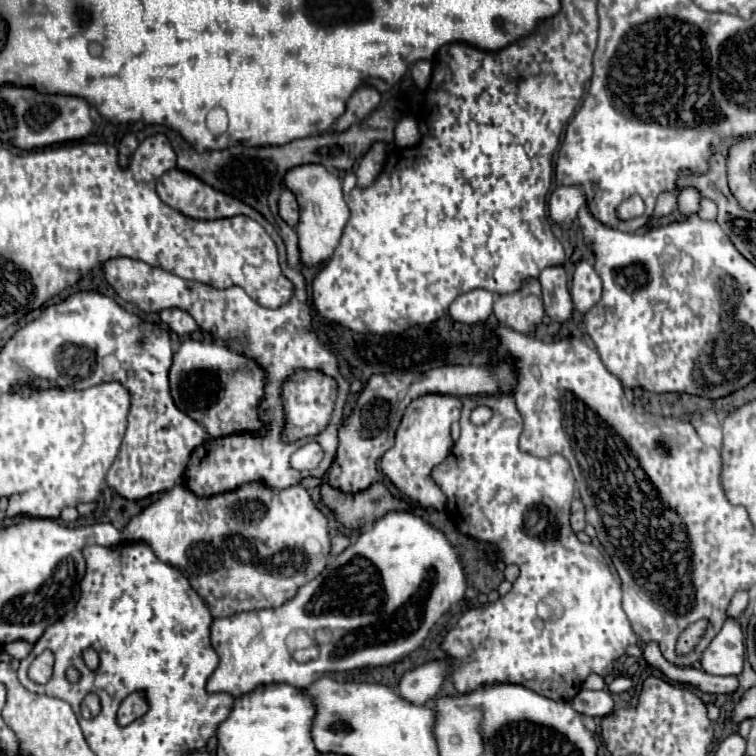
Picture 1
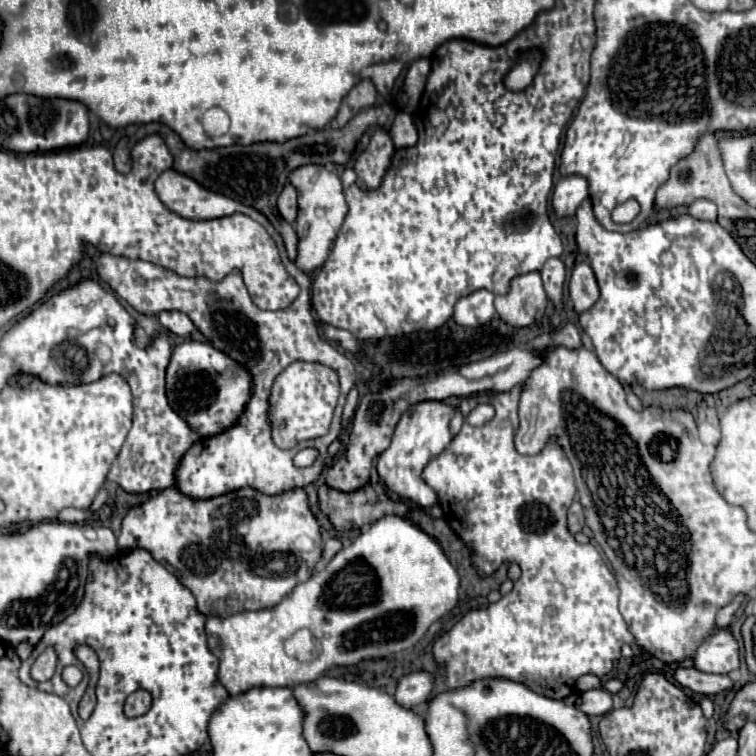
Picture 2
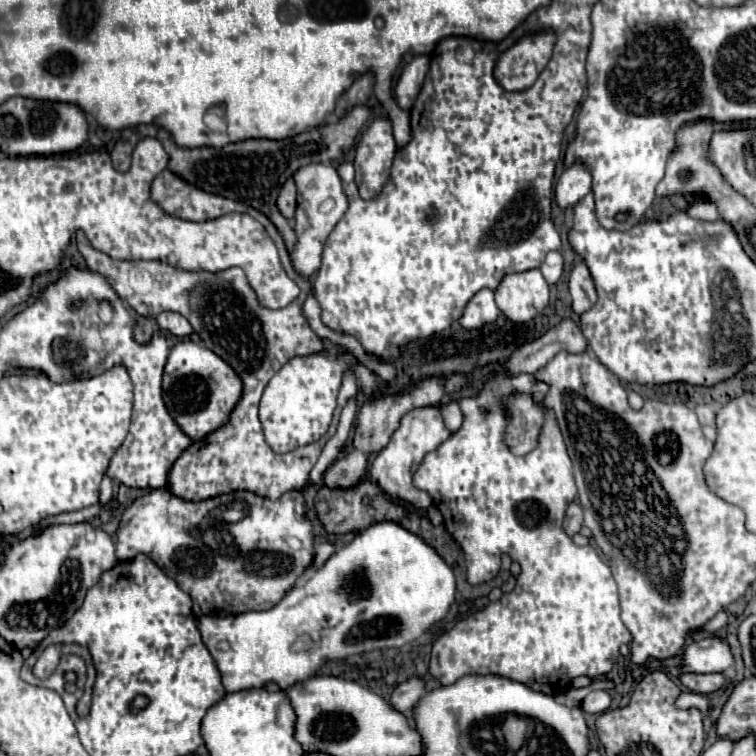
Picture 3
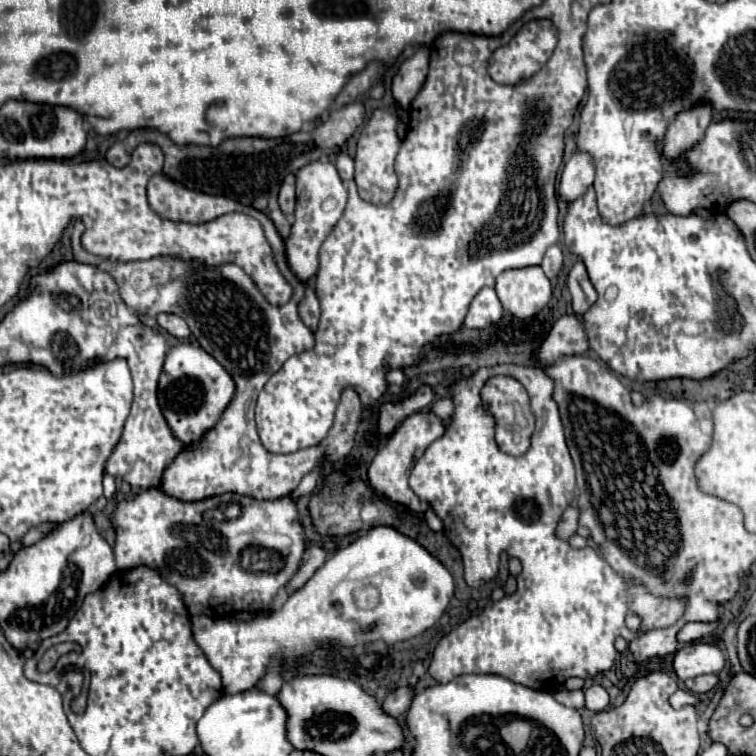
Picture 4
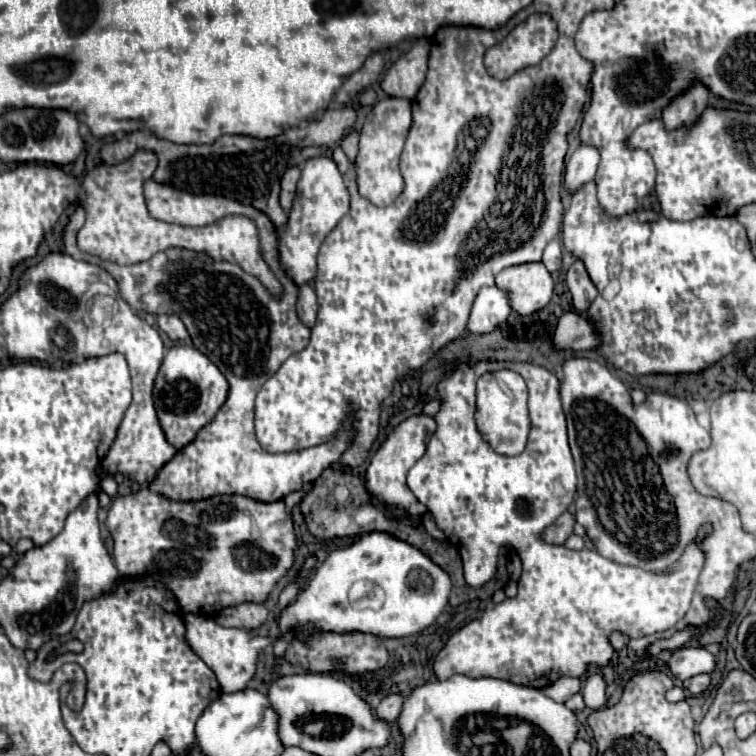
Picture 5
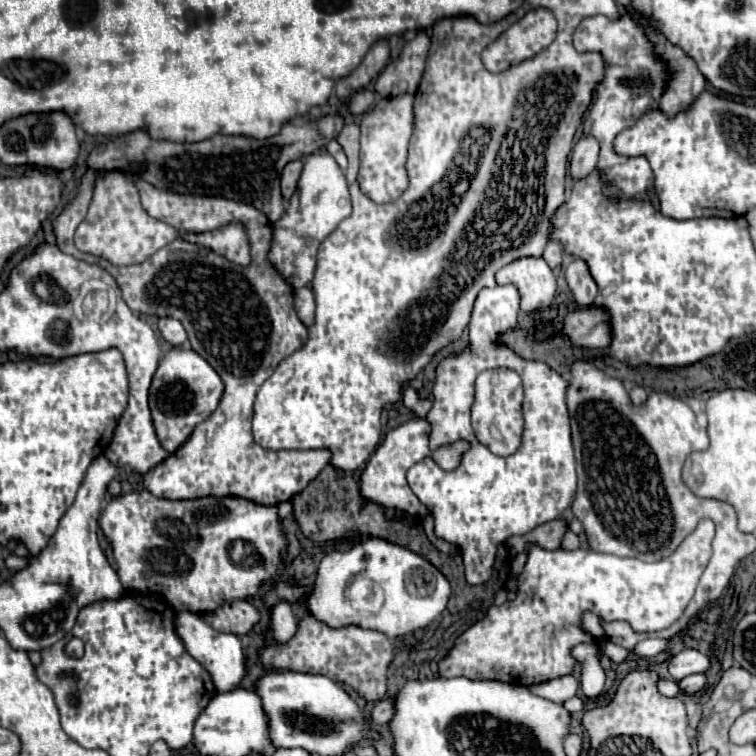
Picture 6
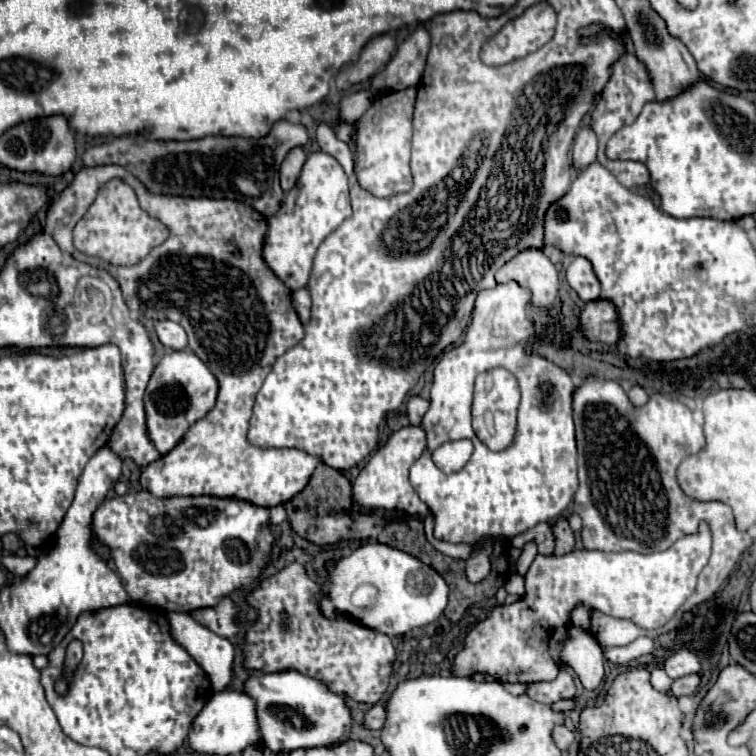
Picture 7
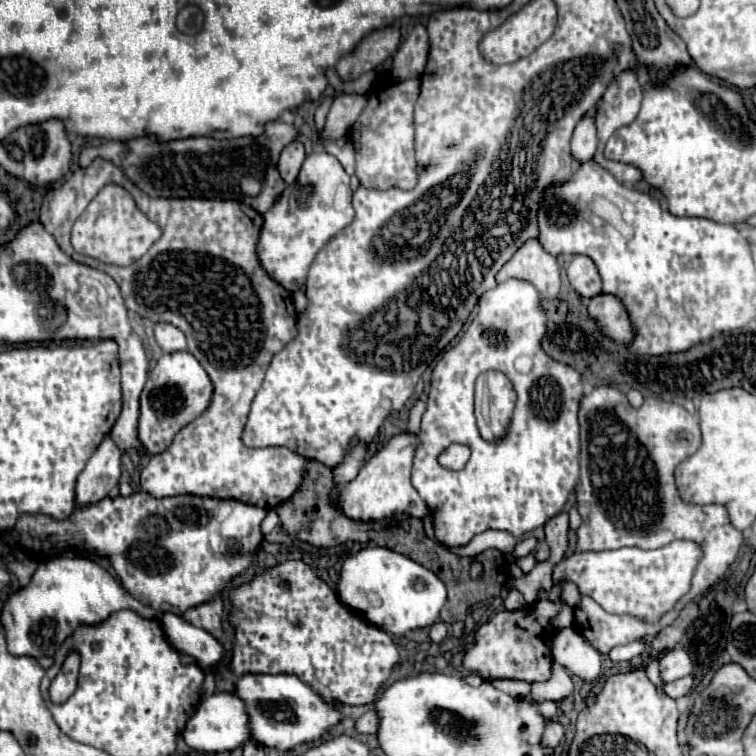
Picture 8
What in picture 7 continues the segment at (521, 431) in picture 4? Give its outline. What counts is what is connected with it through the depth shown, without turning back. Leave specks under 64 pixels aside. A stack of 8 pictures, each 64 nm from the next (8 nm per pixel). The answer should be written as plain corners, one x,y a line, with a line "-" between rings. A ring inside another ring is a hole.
492,368
482,372
476,378
474,390
474,406
472,406
472,424
476,436
490,448
490,450
504,450
512,444
514,430
516,430
516,410
520,402
520,390
516,386
516,378
508,374
504,368

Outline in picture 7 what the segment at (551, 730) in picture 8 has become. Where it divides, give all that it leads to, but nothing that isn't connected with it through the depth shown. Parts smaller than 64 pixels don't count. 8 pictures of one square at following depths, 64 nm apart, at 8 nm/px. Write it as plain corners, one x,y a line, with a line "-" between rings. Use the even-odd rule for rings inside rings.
556,726
552,730
552,740
554,744
560,748
560,750
568,750
568,746
572,744
572,738
574,738
574,732
570,732
566,726

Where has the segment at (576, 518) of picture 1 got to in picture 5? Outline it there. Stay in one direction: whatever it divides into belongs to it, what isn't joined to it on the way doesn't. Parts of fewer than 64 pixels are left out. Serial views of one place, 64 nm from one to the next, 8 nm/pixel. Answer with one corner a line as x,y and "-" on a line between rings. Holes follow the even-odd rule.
564,512
552,526
548,526
542,532
542,540
548,544
564,544
566,538
572,534
574,528
574,518
570,512

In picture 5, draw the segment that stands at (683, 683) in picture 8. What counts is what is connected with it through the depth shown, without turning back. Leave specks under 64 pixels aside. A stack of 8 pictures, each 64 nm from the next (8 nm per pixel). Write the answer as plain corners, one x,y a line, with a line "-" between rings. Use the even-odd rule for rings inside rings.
698,674
698,676
692,676
688,680
684,680
684,688
690,692
690,694
700,694
708,688
710,684
710,674

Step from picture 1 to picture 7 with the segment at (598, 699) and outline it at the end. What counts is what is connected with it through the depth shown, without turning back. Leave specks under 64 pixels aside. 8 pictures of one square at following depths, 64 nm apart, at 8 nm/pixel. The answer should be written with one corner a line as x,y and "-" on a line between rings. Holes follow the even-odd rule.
570,626
560,650
562,664
570,666
586,690
600,688
604,680
604,654
598,642
582,628

